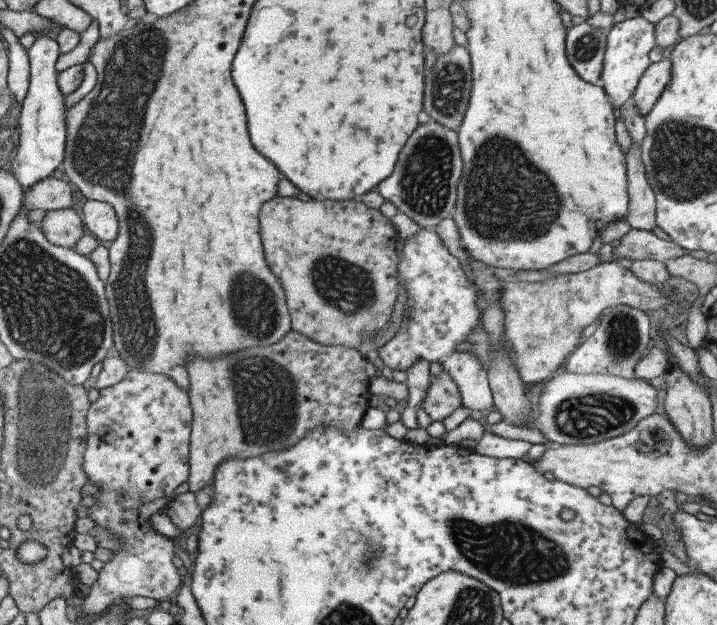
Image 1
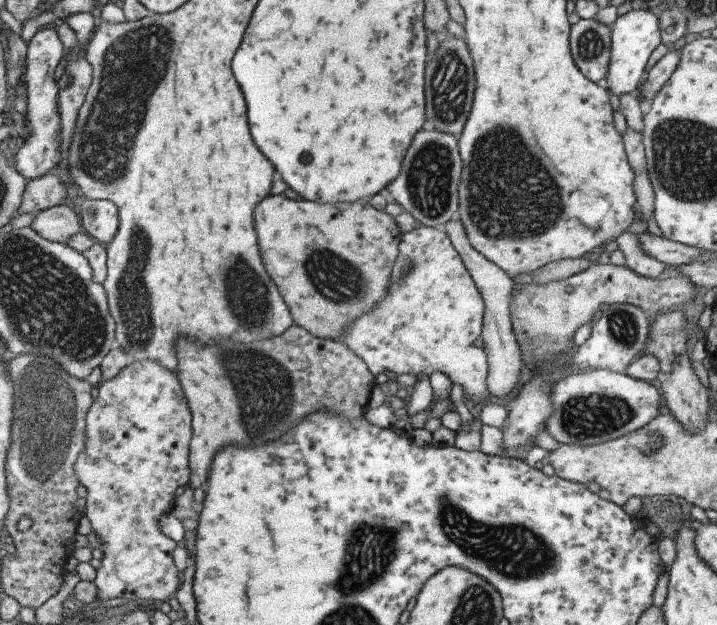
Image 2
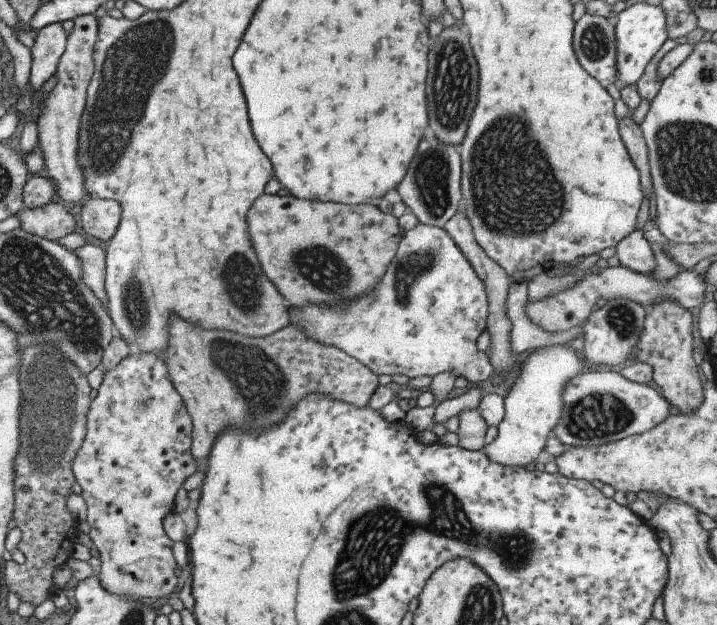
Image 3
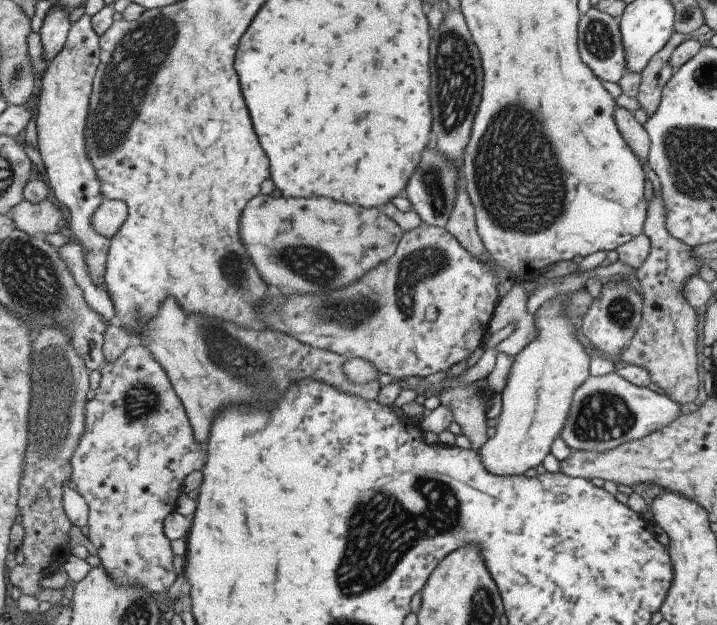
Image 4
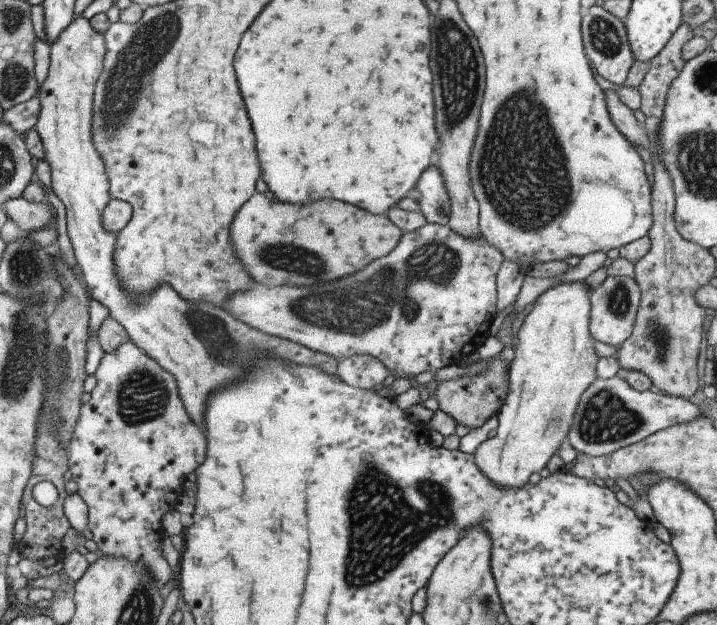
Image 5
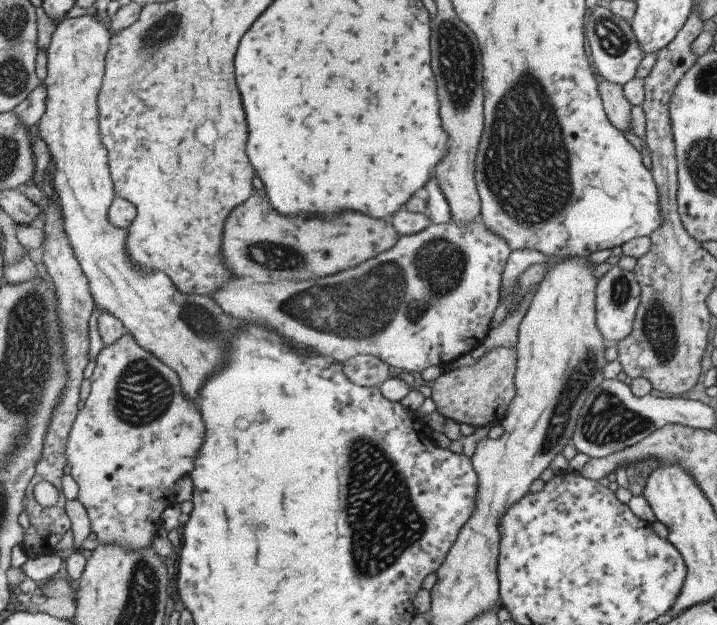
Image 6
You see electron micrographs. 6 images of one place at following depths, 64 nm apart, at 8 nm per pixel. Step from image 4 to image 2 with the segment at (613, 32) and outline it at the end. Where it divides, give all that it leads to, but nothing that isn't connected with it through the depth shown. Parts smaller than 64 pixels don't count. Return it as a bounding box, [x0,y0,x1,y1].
[568,19,610,86]

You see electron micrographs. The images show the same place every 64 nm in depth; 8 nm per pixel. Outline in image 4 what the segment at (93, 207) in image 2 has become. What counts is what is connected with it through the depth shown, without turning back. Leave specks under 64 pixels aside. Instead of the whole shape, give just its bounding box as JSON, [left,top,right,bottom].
[93,199,127,239]

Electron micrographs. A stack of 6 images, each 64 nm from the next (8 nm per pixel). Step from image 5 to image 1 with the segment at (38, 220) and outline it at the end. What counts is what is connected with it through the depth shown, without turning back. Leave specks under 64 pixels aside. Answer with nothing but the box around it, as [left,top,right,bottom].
[39,207,87,250]

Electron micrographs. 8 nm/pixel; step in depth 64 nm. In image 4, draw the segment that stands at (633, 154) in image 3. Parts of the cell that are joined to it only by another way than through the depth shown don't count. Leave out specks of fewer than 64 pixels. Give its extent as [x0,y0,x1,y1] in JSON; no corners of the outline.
[613,103,650,165]

